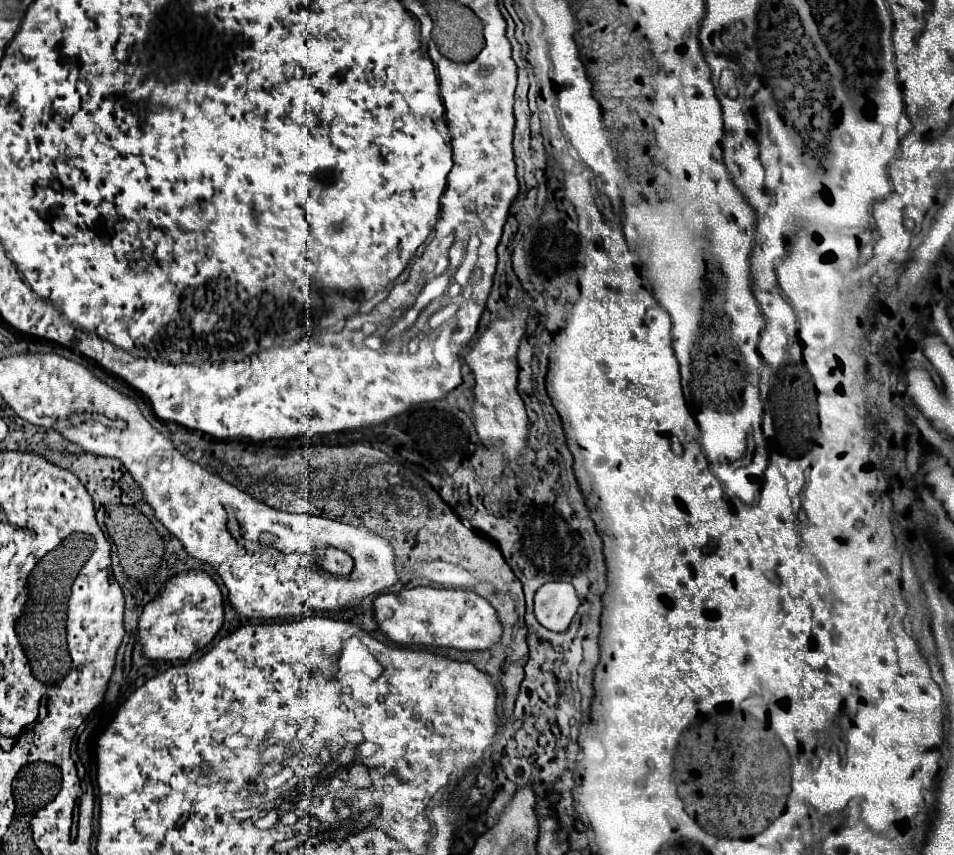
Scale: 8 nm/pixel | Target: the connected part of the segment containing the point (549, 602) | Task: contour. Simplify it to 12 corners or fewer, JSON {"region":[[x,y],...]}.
{"region":[[548,582],[534,596],[536,620],[552,632],[570,626],[574,586]]}

